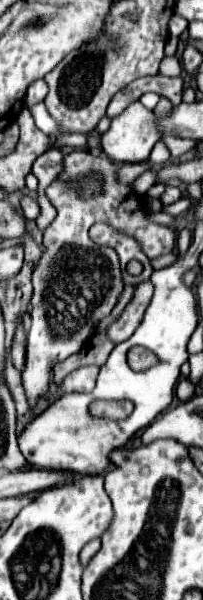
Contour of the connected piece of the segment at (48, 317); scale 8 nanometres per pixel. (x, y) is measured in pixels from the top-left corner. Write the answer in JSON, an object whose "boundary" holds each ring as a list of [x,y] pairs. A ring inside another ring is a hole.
{"boundary":[[[72,151],[72,153],[68,153],[68,155],[64,157],[64,175],[62,175],[62,177],[60,177],[60,179],[58,179],[58,181],[56,181],[54,185],[50,185],[50,187],[46,189],[46,195],[48,195],[48,199],[50,199],[50,201],[52,201],[52,203],[56,205],[56,209],[58,209],[58,217],[56,217],[56,221],[54,221],[54,223],[52,223],[52,225],[50,225],[50,227],[48,227],[48,229],[44,231],[44,247],[46,247],[46,249],[44,249],[44,253],[42,253],[42,257],[40,257],[40,261],[38,261],[38,265],[36,265],[34,273],[32,273],[32,285],[34,285],[34,295],[32,295],[32,301],[30,301],[30,323],[28,323],[28,331],[26,331],[26,337],[28,337],[28,339],[26,339],[26,341],[28,341],[28,343],[26,343],[26,365],[24,365],[24,371],[22,371],[22,387],[24,387],[24,393],[26,393],[26,399],[28,399],[28,405],[30,405],[30,407],[36,407],[36,405],[38,405],[38,401],[40,401],[40,397],[42,397],[42,395],[44,395],[44,393],[48,391],[48,385],[50,385],[50,377],[52,377],[52,367],[56,365],[56,361],[60,361],[60,359],[66,359],[66,357],[70,357],[70,355],[74,355],[76,351],[80,351],[80,349],[82,349],[82,345],[84,345],[84,343],[88,341],[88,337],[90,337],[90,335],[92,335],[92,331],[96,329],[96,323],[98,323],[100,319],[104,319],[104,317],[108,317],[108,315],[110,315],[110,311],[114,309],[114,305],[118,303],[118,299],[120,299],[120,295],[122,295],[122,291],[124,291],[124,279],[122,279],[122,271],[120,271],[120,259],[118,259],[118,253],[116,253],[114,249],[110,249],[110,247],[100,247],[100,245],[96,245],[96,243],[94,243],[94,241],[92,241],[92,239],[88,237],[88,229],[90,229],[90,227],[92,227],[94,223],[98,223],[98,221],[108,221],[108,223],[112,223],[112,225],[114,225],[114,227],[118,227],[118,229],[126,229],[126,233],[128,233],[128,235],[138,235],[138,239],[140,239],[140,245],[144,247],[144,253],[146,253],[146,255],[148,255],[150,259],[152,259],[152,257],[158,257],[160,253],[162,253],[162,255],[164,255],[164,253],[170,253],[170,251],[172,251],[172,249],[176,247],[176,233],[174,233],[174,231],[172,231],[170,227],[158,225],[158,223],[154,223],[154,221],[150,219],[150,215],[148,215],[148,211],[146,211],[146,201],[144,201],[144,197],[136,193],[136,189],[134,189],[134,183],[120,183],[120,181],[118,181],[118,171],[120,171],[120,165],[118,165],[118,163],[114,163],[114,161],[110,161],[110,159],[106,157],[106,155],[104,155],[104,157],[96,157],[96,155],[92,155],[90,151]],[[76,171],[85,171],[85,173],[91,173],[94,171],[104,171],[104,193],[98,197],[92,197],[92,203],[80,203],[80,199],[68,199],[68,195],[64,195],[64,187],[60,187],[60,179],[68,179],[68,175],[76,175]]]}

